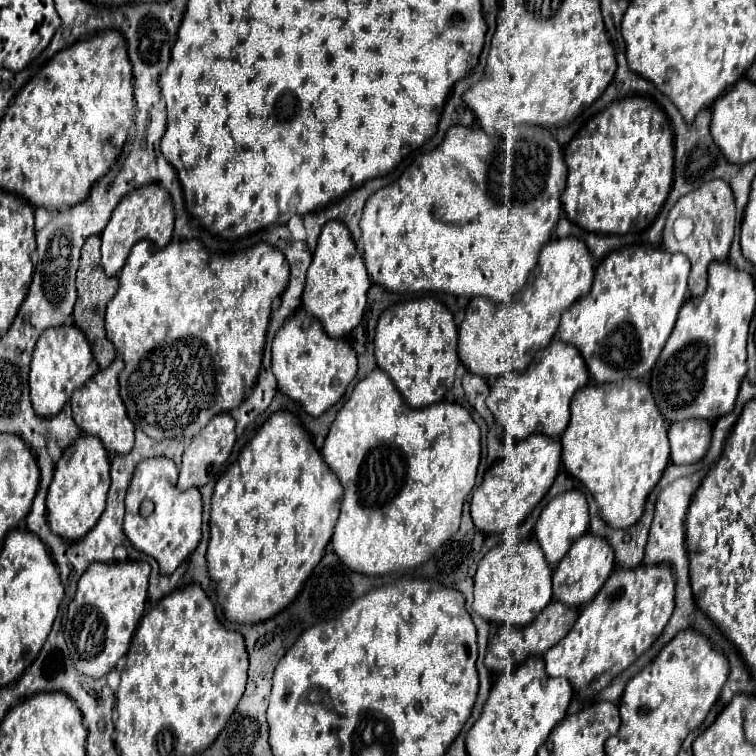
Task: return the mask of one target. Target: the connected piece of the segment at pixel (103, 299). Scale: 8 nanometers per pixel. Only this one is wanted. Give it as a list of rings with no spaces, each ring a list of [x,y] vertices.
[[[92,235],[84,243],[84,247],[82,247],[82,257],[80,257],[80,267],[78,267],[76,287],[78,287],[78,299],[76,299],[76,307],[74,307],[74,325],[88,337],[88,343],[92,345],[94,359],[98,361],[100,369],[104,369],[116,357],[116,349],[108,341],[106,331],[104,331],[104,309],[106,309],[108,301],[118,291],[118,279],[116,277],[106,277],[106,273],[102,269],[102,263],[100,263],[100,237],[98,235]]]

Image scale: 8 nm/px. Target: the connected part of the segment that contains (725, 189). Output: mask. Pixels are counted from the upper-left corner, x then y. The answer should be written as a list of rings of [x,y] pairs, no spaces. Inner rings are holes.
[[[714,179],[714,181],[704,183],[696,191],[684,195],[670,209],[670,215],[668,215],[668,221],[666,221],[666,227],[664,227],[662,247],[668,253],[680,251],[690,259],[692,273],[690,273],[688,289],[690,289],[692,297],[704,295],[708,265],[712,261],[726,261],[728,259],[728,251],[730,251],[730,245],[732,245],[732,239],[734,239],[734,215],[736,215],[736,211],[734,211],[732,189],[724,179]],[[672,225],[674,225],[674,231],[672,231]]]

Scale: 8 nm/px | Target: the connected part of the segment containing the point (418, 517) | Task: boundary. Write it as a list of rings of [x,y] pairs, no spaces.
[[[374,369],[368,377],[360,379],[352,391],[352,395],[348,397],[348,401],[344,403],[344,407],[338,411],[336,419],[330,425],[330,431],[326,435],[326,443],[322,447],[322,457],[326,461],[326,465],[334,471],[334,475],[340,479],[342,487],[344,487],[344,499],[340,505],[340,517],[332,535],[332,547],[334,553],[340,557],[340,561],[350,567],[356,573],[364,573],[364,575],[392,575],[392,573],[402,573],[410,567],[422,565],[424,561],[428,561],[442,545],[452,539],[454,533],[460,527],[460,515],[462,515],[462,505],[464,499],[468,497],[468,493],[472,491],[474,483],[476,483],[476,471],[478,471],[478,463],[480,463],[480,427],[474,423],[474,419],[470,417],[470,413],[458,405],[458,403],[448,403],[448,401],[440,401],[440,403],[432,403],[428,407],[420,407],[420,409],[412,409],[404,403],[402,395],[398,393],[396,385],[392,383],[392,379],[388,377],[388,373],[384,373],[382,369]]]

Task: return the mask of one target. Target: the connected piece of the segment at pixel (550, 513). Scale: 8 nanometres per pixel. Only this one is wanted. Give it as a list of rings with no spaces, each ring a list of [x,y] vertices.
[[[566,491],[566,493],[556,495],[542,509],[542,513],[536,521],[536,527],[534,527],[534,535],[550,565],[556,565],[560,561],[560,557],[564,557],[564,553],[568,553],[572,543],[578,537],[582,537],[584,533],[588,533],[588,503],[586,503],[586,497],[582,495],[582,491]]]

